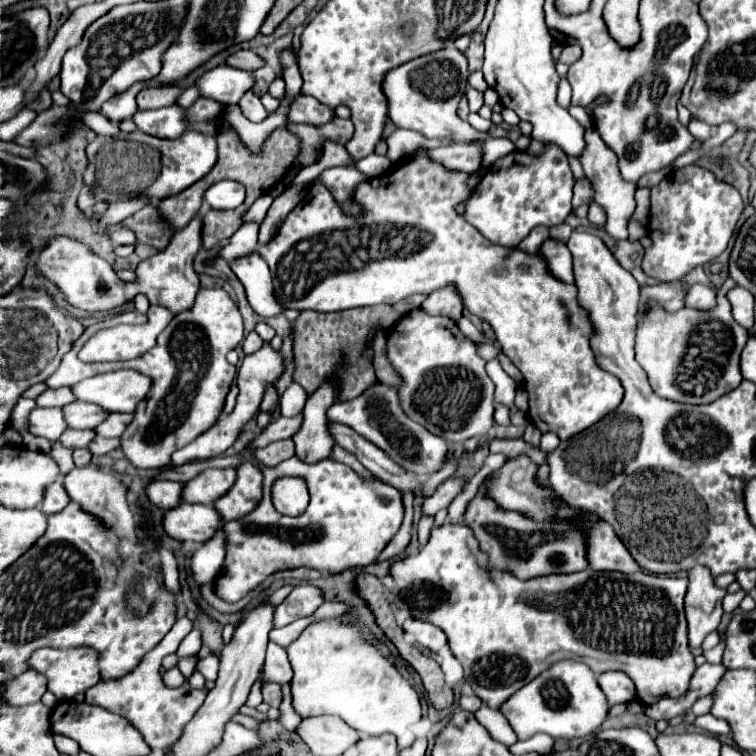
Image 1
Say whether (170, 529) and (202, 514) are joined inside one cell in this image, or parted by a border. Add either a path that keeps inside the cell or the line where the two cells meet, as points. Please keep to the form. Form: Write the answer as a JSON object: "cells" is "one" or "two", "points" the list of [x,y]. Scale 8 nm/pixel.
{"cells":"one","points":[[183,530]]}

